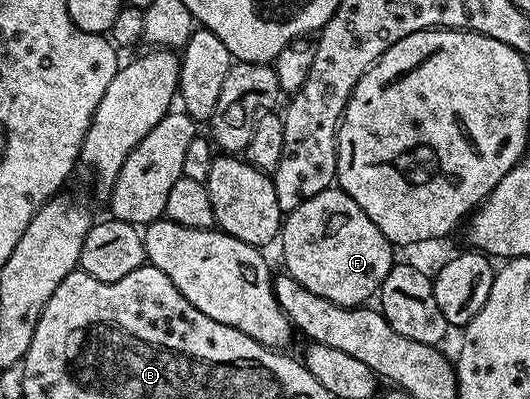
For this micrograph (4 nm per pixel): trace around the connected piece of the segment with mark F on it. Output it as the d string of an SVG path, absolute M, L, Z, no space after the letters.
M331 188L304 200L300 208L285 215L280 231L282 262L285 273L291 274L308 292L324 296L341 306L369 303L382 289L391 266L395 265L395 247L368 220L368 212L340 188Z

